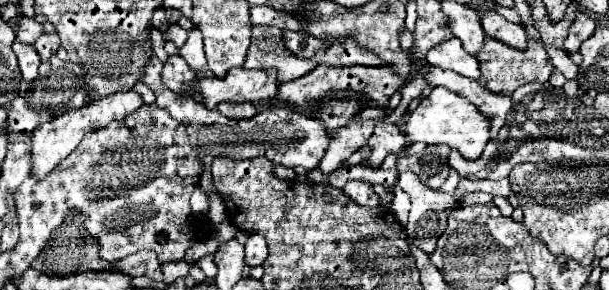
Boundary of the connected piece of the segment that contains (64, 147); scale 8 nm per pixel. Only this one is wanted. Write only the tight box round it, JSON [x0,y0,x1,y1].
[31,91,145,179]

